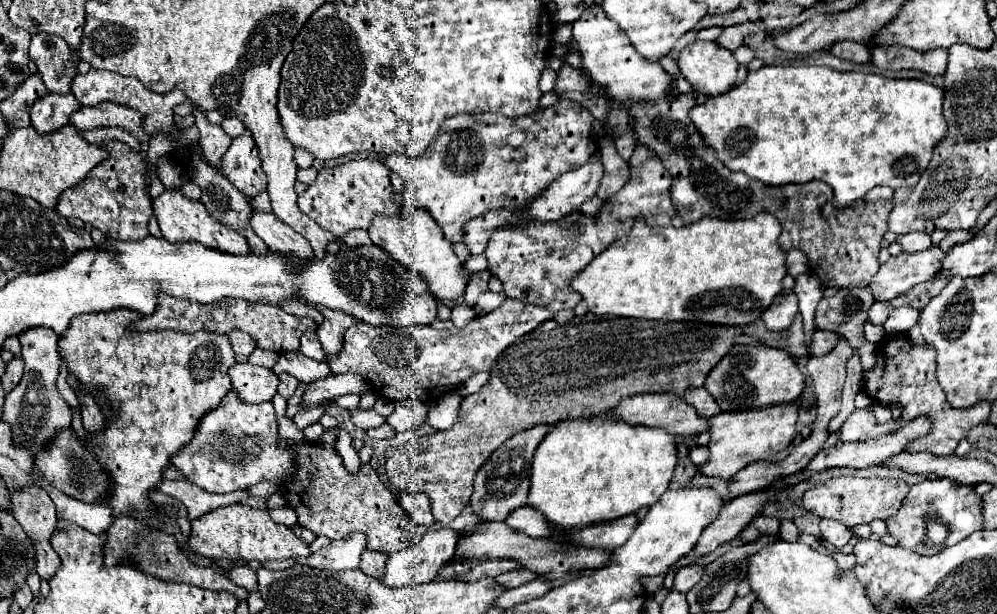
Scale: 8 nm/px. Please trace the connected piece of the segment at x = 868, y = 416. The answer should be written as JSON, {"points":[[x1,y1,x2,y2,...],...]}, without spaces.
{"points":[[855,409,849,419,843,423,841,427,841,443,849,443,849,441,861,441,867,439,873,431,875,431,875,415,873,409]]}

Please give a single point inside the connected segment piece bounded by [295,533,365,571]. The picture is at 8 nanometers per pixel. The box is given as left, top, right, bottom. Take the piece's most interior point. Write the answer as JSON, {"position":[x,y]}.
{"position":[341,555]}

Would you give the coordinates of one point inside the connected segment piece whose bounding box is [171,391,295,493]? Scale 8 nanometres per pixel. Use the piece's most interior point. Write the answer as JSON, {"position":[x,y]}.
{"position":[221,430]}

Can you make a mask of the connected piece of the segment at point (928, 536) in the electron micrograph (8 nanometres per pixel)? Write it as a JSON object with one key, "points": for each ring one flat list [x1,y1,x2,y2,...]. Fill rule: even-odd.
{"points":[[925,479,909,489,897,515,887,521,887,529,889,535,897,539,899,547,911,549,919,555,935,555,981,529,981,497,975,495,973,487,957,485,949,479],[937,525,939,531,933,529]]}

